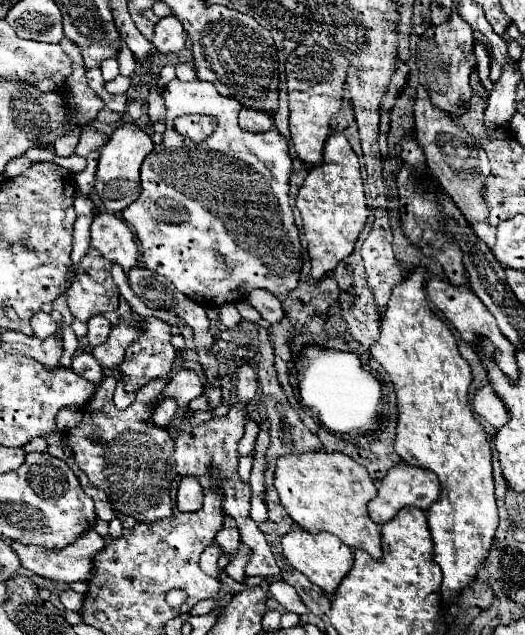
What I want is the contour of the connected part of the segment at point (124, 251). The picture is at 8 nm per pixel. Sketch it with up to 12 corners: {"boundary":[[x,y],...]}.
{"boundary":[[96,213],[90,247],[128,273],[138,261],[130,227],[112,213]]}

